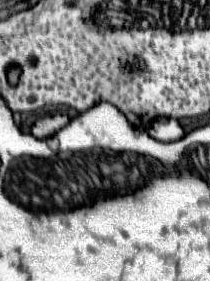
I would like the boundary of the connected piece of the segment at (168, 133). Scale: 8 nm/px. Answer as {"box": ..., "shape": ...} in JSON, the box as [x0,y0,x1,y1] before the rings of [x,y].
{"box":[148,118,184,142],"shape":[[[156,118],[150,124],[148,134],[160,142],[168,142],[168,140],[180,140],[184,136],[184,130],[174,118]]]}

